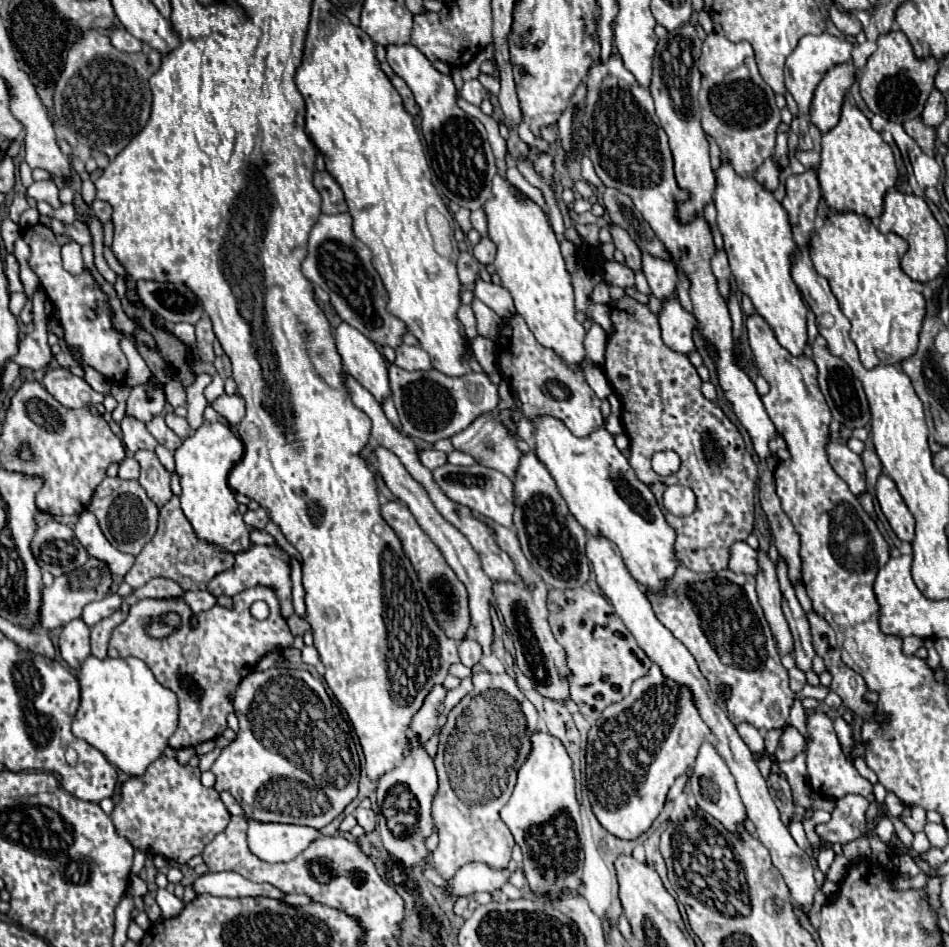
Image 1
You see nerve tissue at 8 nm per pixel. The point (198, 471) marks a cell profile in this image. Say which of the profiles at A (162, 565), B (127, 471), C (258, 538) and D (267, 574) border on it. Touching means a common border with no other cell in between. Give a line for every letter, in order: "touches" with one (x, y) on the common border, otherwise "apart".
A: touches (195, 533)
B: apart
C: touches (249, 536)
D: touches (243, 550)

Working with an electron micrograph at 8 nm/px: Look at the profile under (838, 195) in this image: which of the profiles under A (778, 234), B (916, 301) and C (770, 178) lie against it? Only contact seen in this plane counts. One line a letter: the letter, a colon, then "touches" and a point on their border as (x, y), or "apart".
A: apart
B: touches (853, 212)
C: apart

